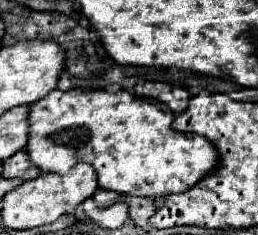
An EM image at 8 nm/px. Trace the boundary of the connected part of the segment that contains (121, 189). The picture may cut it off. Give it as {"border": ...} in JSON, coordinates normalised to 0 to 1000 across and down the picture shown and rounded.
{"border":[[[271,379],[194,387],[163,430],[116,447],[109,523],[109,617],[101,660],[124,702],[155,728],[186,736],[256,736],[295,694],[341,694],[380,736],[380,796],[426,804],[473,830],[543,830],[543,838],[636,838],[659,821],[705,821],[736,804],[767,762],[783,762],[837,702],[845,660],[829,651],[829,617],[775,574],[713,574],[674,566],[659,540],[674,481],[628,447],[628,430],[543,421],[465,379],[450,396],[419,396],[403,379]]]}

